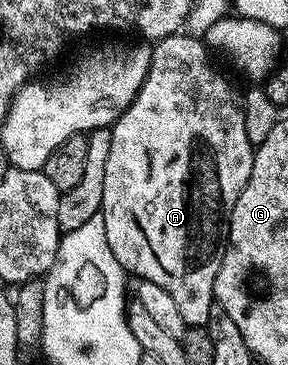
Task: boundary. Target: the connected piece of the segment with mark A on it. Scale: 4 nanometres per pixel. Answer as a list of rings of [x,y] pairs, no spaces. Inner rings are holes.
[[[186,34],[166,36],[164,40],[158,41],[151,48],[151,65],[141,90],[135,95],[134,102],[110,127],[109,162],[105,162],[105,190],[101,209],[105,222],[105,238],[109,238],[109,250],[113,250],[117,262],[121,262],[123,269],[132,277],[157,282],[161,290],[167,291],[173,298],[173,302],[177,302],[177,307],[181,310],[181,318],[185,318],[188,326],[206,325],[213,315],[215,279],[217,270],[221,270],[223,255],[227,249],[227,231],[231,221],[231,211],[245,182],[249,182],[249,174],[253,170],[255,157],[253,146],[249,142],[249,134],[245,134],[245,118],[240,101],[237,96],[235,100],[235,92],[231,89],[230,82],[211,65],[210,55],[212,56],[212,53],[202,39]]]

